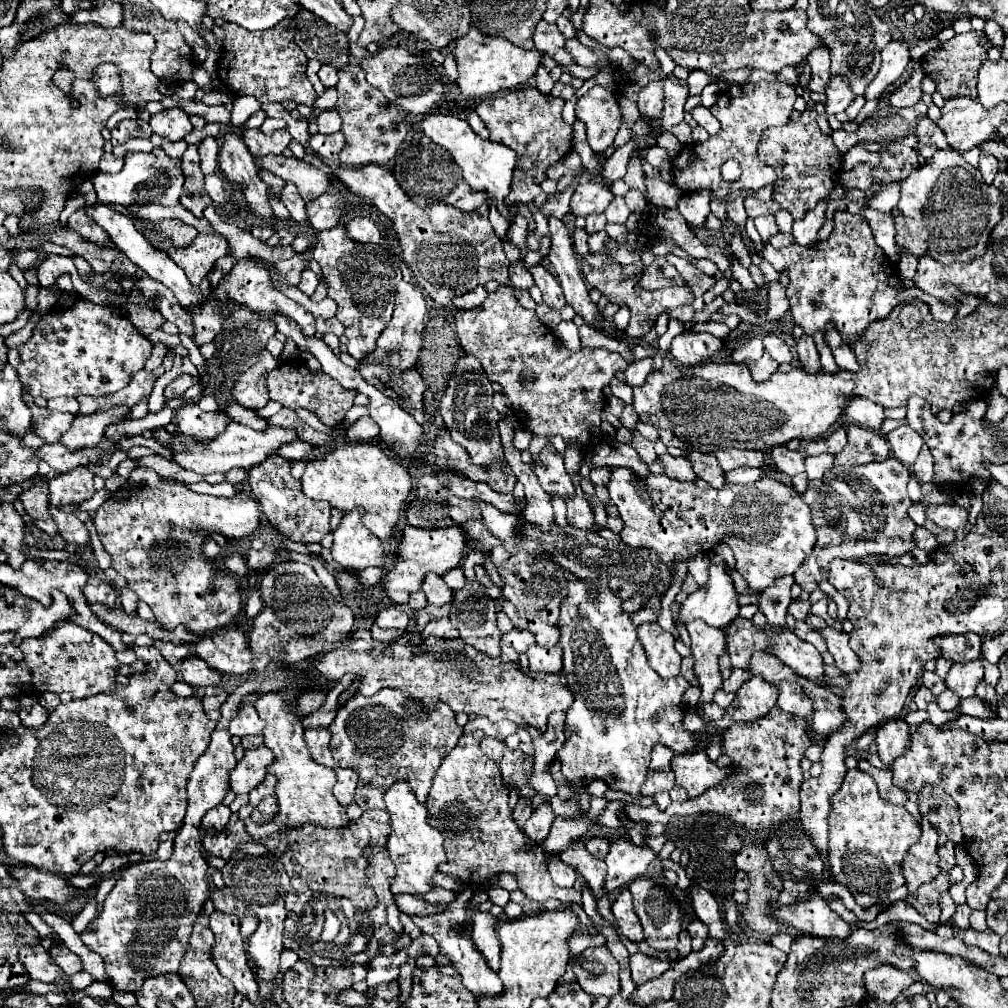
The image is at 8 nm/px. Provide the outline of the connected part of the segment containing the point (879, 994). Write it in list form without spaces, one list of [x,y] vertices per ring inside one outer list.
[[[882,965],[864,973],[866,993],[886,1003],[892,1003],[912,983],[914,983],[914,975],[910,971],[898,971],[892,965]]]

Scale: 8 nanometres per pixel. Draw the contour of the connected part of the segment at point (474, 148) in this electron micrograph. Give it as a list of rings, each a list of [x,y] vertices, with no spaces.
[[[430,115],[422,123],[422,129],[424,129],[426,137],[430,137],[430,141],[434,141],[434,143],[438,143],[438,145],[442,145],[444,149],[450,151],[450,155],[454,157],[456,165],[462,169],[464,181],[474,191],[486,193],[488,199],[496,203],[496,209],[502,213],[502,217],[506,217],[508,223],[514,223],[514,215],[518,215],[518,211],[520,211],[522,215],[526,215],[528,231],[536,229],[536,223],[534,223],[532,213],[528,211],[528,205],[524,205],[524,203],[506,205],[506,201],[504,201],[508,191],[510,191],[512,171],[514,171],[514,165],[516,165],[516,153],[510,147],[500,145],[500,143],[492,143],[492,141],[486,141],[486,139],[478,137],[464,119],[458,119],[454,115]]]

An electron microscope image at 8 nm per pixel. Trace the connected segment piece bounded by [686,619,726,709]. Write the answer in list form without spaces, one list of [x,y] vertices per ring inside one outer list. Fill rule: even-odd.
[[[700,619],[686,623],[686,629],[692,639],[692,657],[696,659],[694,673],[702,687],[702,701],[698,705],[702,709],[702,703],[712,701],[712,695],[722,687],[718,657],[726,653],[726,635],[724,631],[718,631],[718,627],[710,627]]]

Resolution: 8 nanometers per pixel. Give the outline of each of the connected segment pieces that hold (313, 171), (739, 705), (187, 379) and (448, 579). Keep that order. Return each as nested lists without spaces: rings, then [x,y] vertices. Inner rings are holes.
[[[266,155],[266,159],[254,157],[254,161],[258,163],[260,169],[272,171],[274,175],[282,177],[284,181],[294,183],[306,203],[312,203],[316,197],[320,197],[328,189],[324,171],[320,171],[304,161],[298,161],[294,157],[288,159],[284,155]]]
[[[754,675],[736,691],[732,705],[726,709],[724,717],[716,721],[716,725],[720,729],[726,729],[736,721],[748,723],[748,721],[762,719],[776,705],[776,697],[778,697],[778,689],[766,683],[760,675]]]
[[[180,375],[180,377],[176,377],[176,379],[174,379],[174,381],[166,387],[164,397],[166,397],[166,399],[176,399],[176,397],[182,397],[182,393],[184,393],[188,387],[196,385],[196,383],[200,383],[200,377]]]
[[[454,567],[454,569],[448,571],[442,579],[444,579],[444,583],[446,583],[452,591],[458,591],[458,589],[464,587],[464,583],[466,583],[466,577],[464,577],[462,567]]]

